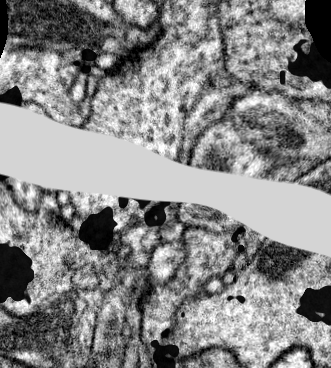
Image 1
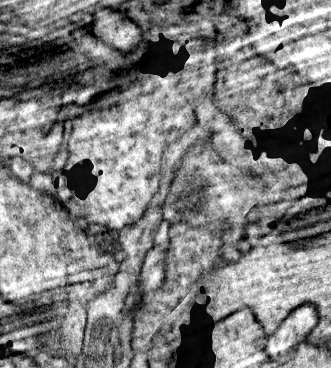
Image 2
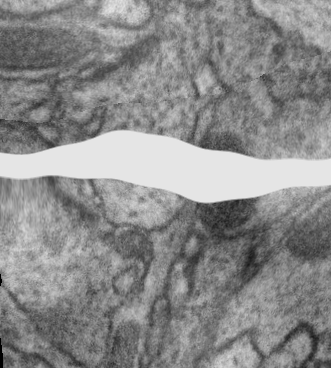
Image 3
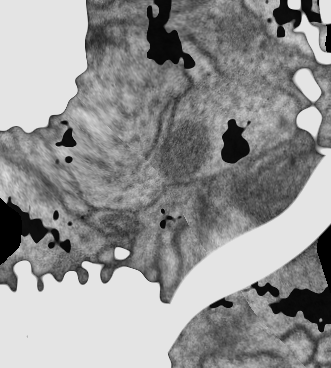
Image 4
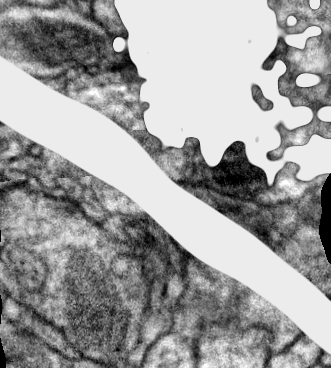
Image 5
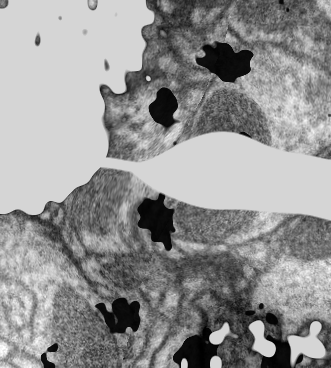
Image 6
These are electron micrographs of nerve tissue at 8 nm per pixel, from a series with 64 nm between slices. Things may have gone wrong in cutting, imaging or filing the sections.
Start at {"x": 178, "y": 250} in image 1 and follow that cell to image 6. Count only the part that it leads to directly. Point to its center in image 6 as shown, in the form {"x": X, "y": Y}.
{"x": 169, "y": 309}

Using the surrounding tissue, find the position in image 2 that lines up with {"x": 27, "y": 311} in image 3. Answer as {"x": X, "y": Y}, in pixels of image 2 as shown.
{"x": 12, "y": 304}

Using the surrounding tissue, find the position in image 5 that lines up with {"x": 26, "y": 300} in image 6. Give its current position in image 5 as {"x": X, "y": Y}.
{"x": 38, "y": 265}

